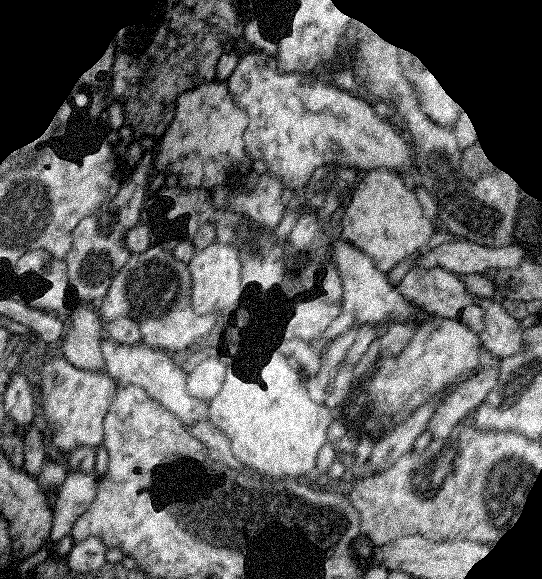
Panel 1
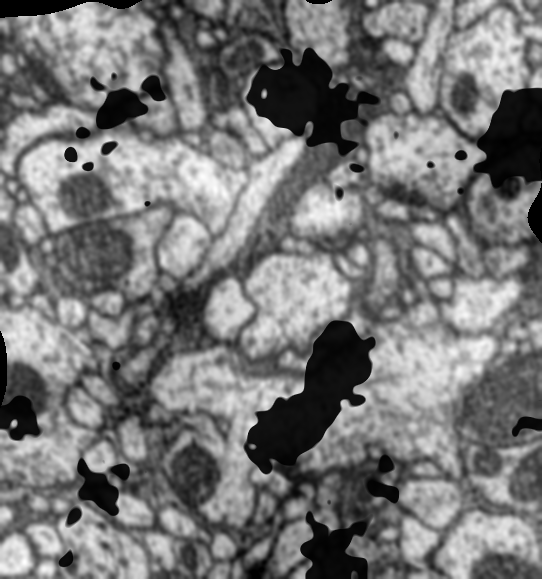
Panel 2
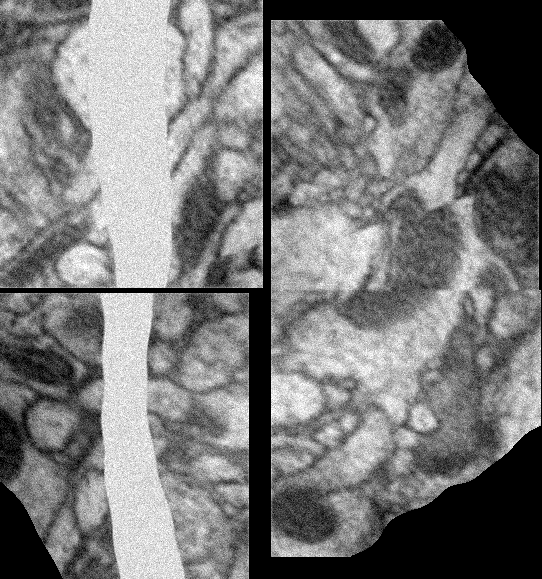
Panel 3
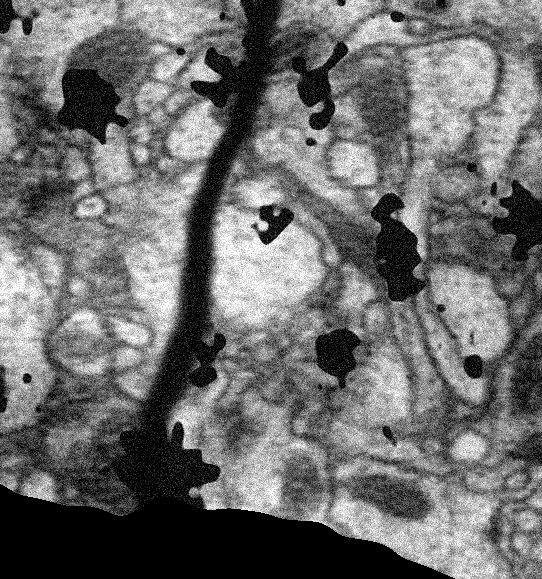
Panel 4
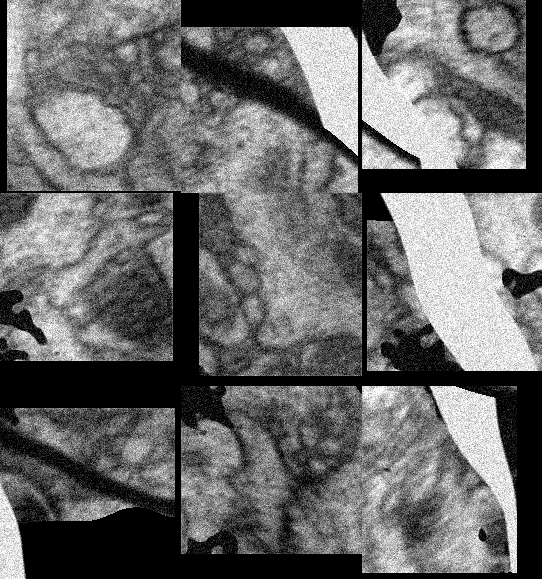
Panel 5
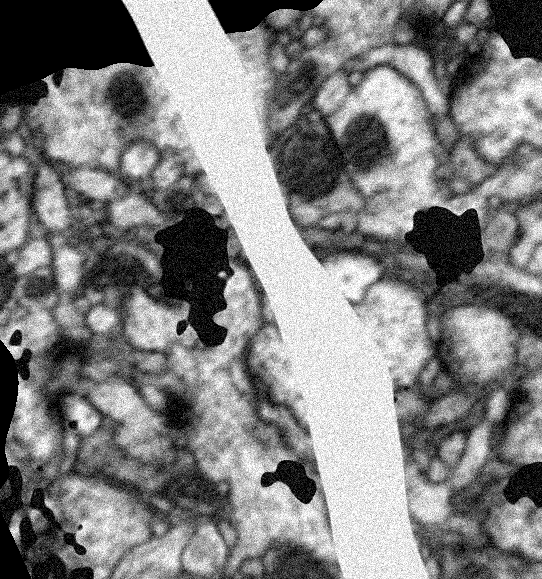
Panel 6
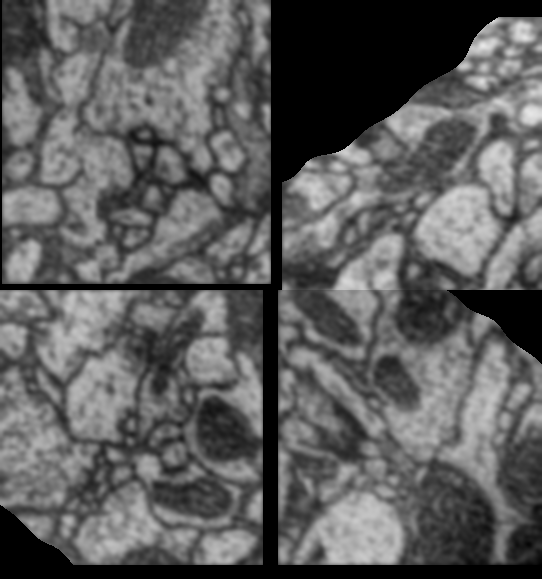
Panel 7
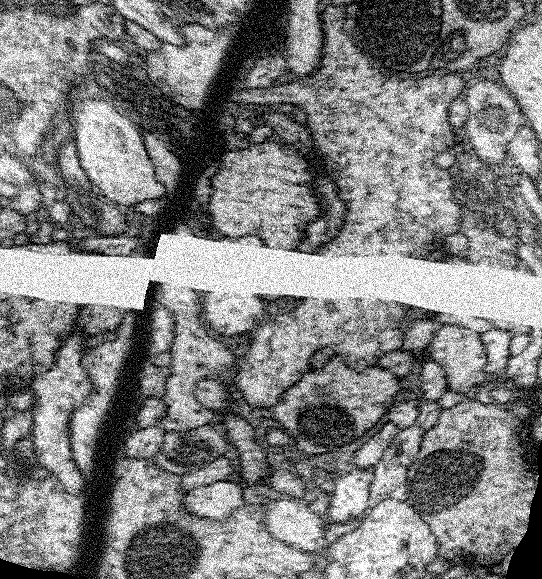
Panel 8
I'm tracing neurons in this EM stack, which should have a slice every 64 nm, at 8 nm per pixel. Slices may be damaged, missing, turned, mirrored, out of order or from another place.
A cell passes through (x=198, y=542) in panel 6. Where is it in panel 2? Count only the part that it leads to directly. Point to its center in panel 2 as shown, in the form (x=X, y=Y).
(x=436, y=503)

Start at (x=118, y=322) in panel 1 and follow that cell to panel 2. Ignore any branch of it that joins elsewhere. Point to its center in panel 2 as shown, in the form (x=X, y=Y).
(x=148, y=327)

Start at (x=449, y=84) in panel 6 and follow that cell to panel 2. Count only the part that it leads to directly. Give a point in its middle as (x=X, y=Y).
(x=20, y=102)

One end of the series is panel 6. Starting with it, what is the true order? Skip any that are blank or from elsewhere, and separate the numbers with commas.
6, 2, 8, 5, 4, 3, 7, 1

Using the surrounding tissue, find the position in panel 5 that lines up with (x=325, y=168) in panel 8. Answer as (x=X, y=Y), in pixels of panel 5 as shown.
(x=353, y=216)

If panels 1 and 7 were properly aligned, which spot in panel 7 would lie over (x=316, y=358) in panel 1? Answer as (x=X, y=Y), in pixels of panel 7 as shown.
(x=306, y=539)

